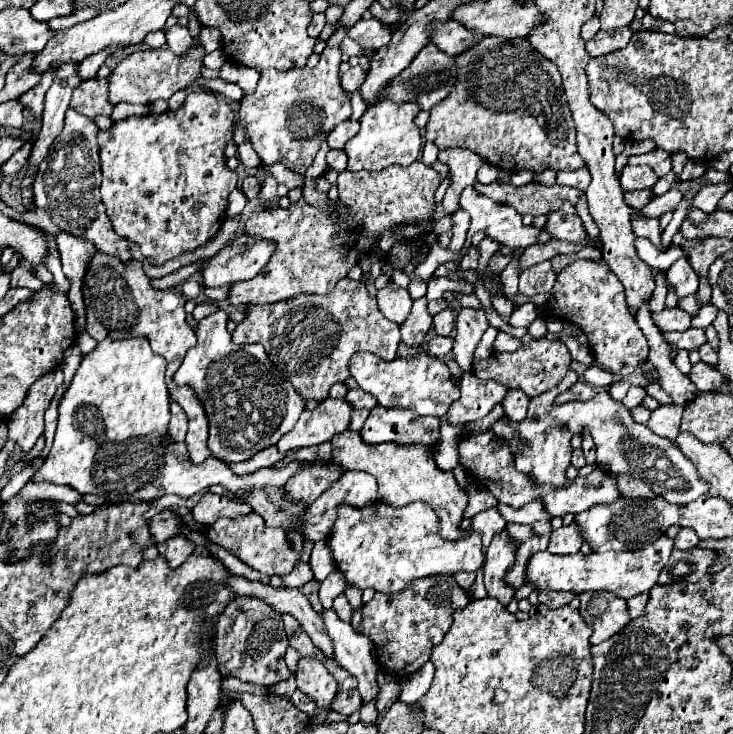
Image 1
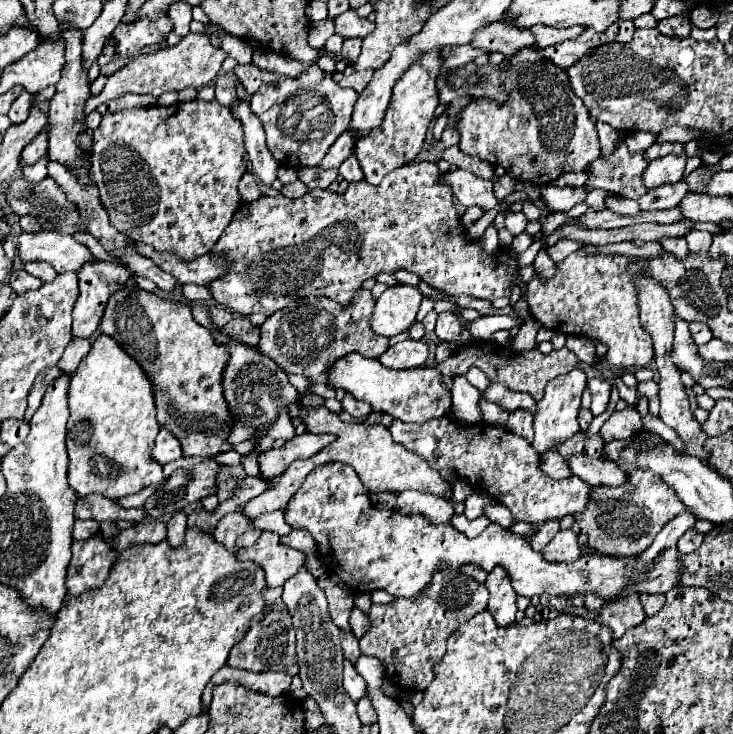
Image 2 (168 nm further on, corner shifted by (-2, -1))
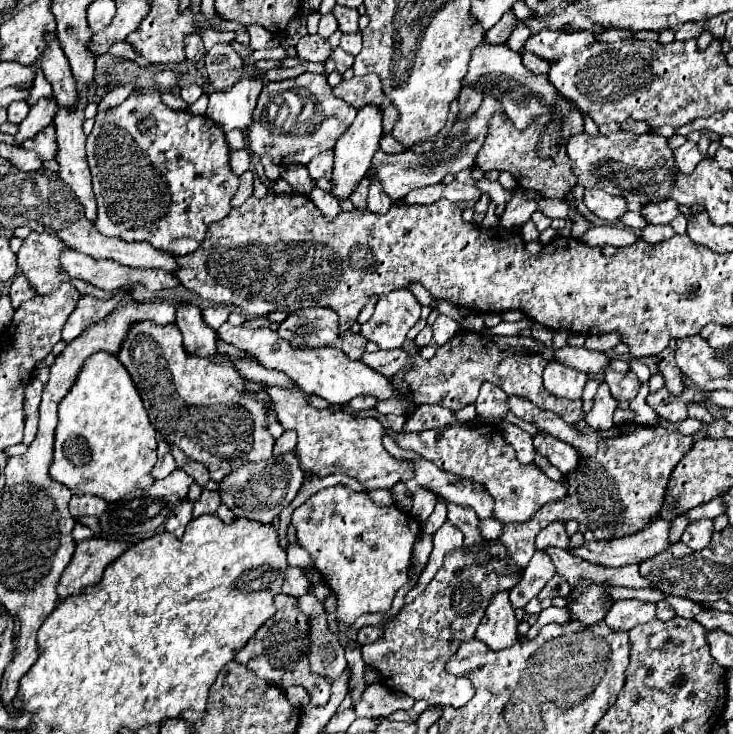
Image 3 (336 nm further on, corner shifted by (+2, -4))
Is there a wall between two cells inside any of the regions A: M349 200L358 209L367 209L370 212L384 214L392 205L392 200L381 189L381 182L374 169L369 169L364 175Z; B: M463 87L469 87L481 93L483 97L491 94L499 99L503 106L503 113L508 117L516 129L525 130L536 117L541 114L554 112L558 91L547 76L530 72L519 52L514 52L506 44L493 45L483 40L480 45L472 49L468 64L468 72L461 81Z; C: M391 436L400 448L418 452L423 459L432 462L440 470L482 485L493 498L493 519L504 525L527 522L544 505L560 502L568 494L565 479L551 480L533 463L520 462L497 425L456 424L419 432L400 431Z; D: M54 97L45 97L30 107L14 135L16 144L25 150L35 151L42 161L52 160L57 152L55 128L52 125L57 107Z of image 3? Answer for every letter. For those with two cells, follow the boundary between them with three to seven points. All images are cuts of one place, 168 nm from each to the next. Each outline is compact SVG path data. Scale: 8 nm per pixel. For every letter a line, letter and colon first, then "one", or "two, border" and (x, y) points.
A: two, border (368, 175), (367, 192), (367, 208)
B: one
C: one
D: two, border (51, 123), (32, 137), (27, 138), (22, 144)

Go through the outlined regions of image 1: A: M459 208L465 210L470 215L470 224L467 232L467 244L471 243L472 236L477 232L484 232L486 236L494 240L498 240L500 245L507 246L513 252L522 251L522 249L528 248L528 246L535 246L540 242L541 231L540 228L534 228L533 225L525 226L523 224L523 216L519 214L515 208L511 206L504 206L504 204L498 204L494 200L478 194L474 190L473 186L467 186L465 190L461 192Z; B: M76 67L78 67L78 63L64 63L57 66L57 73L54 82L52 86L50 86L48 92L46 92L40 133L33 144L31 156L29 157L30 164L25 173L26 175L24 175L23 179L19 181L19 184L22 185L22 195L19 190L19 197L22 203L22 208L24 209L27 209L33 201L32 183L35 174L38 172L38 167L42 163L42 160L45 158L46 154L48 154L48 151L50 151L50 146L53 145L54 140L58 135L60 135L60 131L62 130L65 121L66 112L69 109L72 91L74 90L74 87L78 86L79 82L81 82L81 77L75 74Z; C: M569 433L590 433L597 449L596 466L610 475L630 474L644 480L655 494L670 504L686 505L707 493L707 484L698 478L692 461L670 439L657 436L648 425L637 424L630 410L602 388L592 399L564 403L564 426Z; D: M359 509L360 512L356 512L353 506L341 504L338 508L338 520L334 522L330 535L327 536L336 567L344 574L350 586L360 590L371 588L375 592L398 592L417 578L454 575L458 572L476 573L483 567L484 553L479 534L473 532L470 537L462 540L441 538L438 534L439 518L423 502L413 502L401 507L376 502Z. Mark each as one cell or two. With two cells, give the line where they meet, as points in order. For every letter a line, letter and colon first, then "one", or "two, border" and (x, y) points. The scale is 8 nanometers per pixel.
A: one
B: one
C: one
D: one

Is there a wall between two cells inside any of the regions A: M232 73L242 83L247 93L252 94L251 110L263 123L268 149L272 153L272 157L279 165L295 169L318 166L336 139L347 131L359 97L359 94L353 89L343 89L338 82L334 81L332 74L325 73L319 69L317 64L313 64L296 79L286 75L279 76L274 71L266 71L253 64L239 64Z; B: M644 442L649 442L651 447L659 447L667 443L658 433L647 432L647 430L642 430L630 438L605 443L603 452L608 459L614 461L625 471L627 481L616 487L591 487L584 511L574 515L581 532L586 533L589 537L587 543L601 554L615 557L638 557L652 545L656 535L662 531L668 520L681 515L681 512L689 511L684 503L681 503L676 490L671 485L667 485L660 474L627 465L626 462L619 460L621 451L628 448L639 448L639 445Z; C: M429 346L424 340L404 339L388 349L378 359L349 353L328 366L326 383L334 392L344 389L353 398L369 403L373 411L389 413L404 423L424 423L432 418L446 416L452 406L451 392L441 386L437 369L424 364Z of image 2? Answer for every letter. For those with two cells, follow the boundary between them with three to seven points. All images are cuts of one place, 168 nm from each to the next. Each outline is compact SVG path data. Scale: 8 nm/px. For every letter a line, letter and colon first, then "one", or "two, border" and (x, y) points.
A: two, border (279, 76), (276, 81), (262, 84), (252, 94)
B: one
C: two, border (377, 360), (389, 368), (403, 369), (423, 366)

